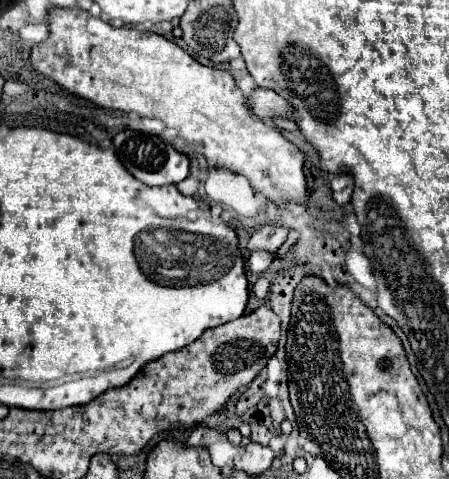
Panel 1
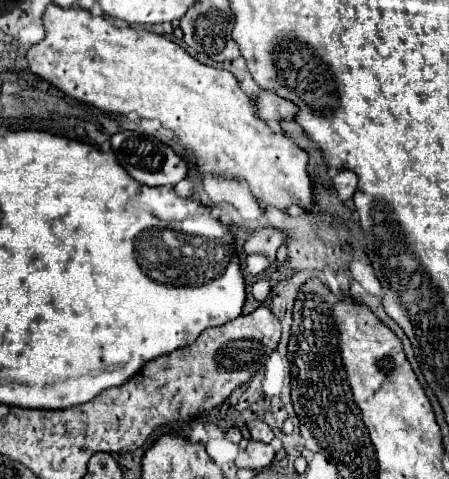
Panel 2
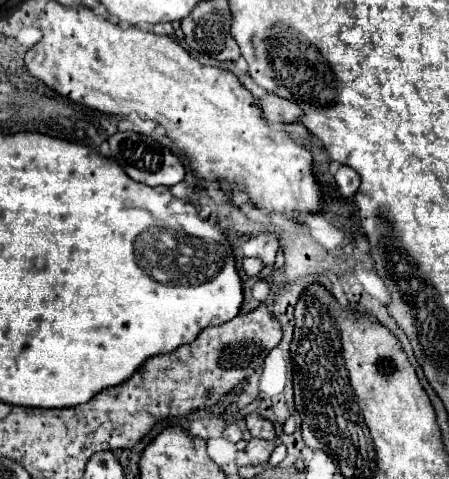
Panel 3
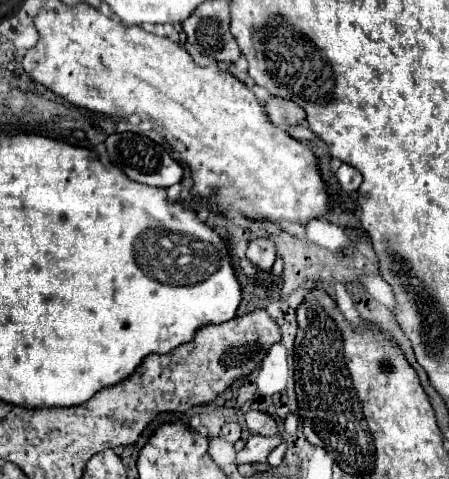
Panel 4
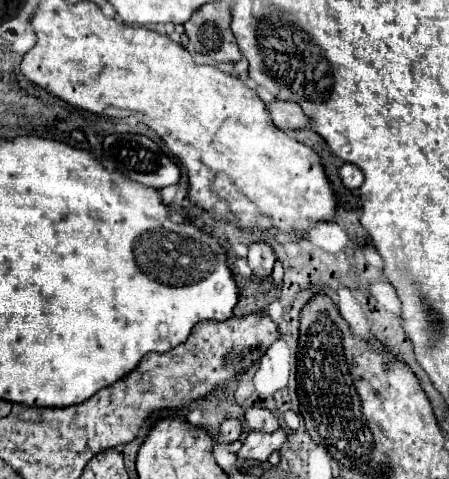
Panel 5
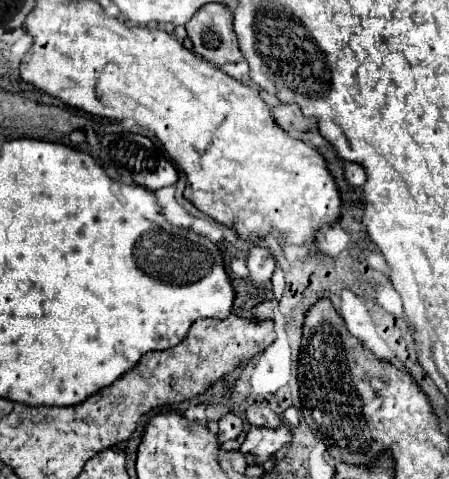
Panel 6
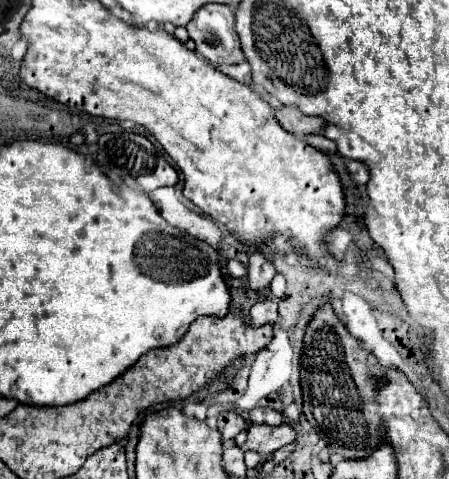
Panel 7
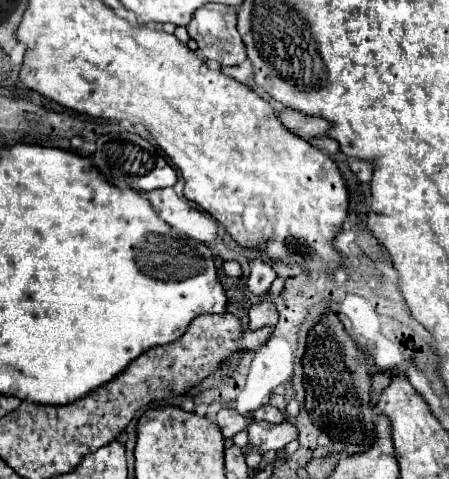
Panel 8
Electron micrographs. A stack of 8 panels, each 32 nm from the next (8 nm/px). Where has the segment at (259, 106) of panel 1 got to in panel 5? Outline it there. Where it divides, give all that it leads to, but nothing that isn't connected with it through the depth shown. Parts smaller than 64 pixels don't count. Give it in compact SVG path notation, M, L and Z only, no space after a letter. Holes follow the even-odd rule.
M274 100L268 106L272 122L282 128L284 132L292 132L296 128L304 128L310 124L308 116L302 112L302 108L296 102L284 102L284 100Z

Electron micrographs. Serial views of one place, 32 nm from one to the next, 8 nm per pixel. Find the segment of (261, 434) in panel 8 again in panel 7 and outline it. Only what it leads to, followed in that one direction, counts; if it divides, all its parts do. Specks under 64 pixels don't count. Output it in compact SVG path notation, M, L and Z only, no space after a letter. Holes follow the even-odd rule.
M252 424L248 428L248 440L242 444L242 450L256 450L264 462L268 454L290 444L294 440L294 436L296 436L296 432L292 430L290 424L280 424L280 426Z

